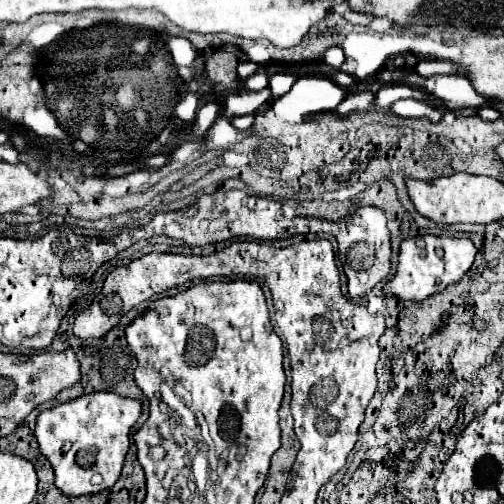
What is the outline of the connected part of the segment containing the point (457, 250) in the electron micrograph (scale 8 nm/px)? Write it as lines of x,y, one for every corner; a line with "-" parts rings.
424,235
414,239
404,239
398,255
396,275
384,283
384,293
390,293
402,301
424,301
426,297
444,291
448,285
460,281
472,267
476,257
476,247
470,239
452,239

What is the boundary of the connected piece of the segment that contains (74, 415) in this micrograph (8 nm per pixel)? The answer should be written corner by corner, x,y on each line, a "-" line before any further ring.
90,393
42,411
36,423
36,439
42,455
52,463
56,487
64,495
94,495
112,487
122,471
130,447
130,429
142,413
142,403
116,393

